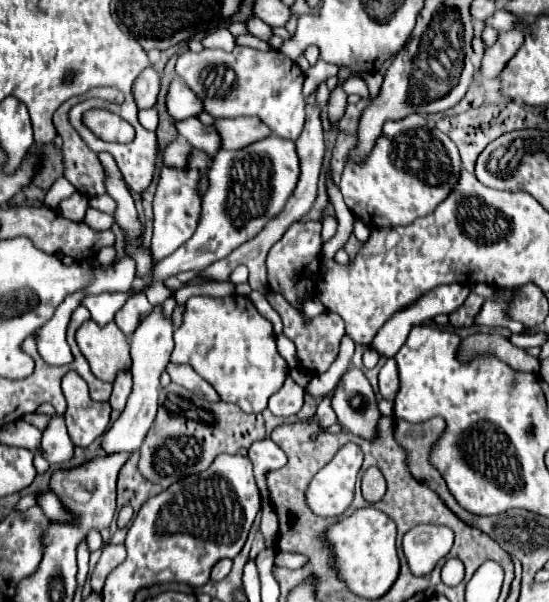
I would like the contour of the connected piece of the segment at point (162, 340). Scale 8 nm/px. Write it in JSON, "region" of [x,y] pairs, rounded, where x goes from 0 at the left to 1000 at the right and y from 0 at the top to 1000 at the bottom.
{"region":[[[286,507],[279,513],[279,520],[260,530],[260,537],[250,543],[250,550],[239,560],[239,596],[242,596],[242,610],[239,610],[239,626],[242,626],[242,650],[239,659],[231,666],[231,676],[224,679],[224,686],[217,689],[217,696],[206,703],[206,709],[188,723],[184,733],[184,746],[195,756],[206,752],[242,752],[257,743],[279,696],[286,686],[286,656],[290,656],[290,630],[293,620],[301,616],[304,603],[308,603],[308,590],[315,583],[315,537],[311,530],[301,530],[293,523],[293,510]]]}

